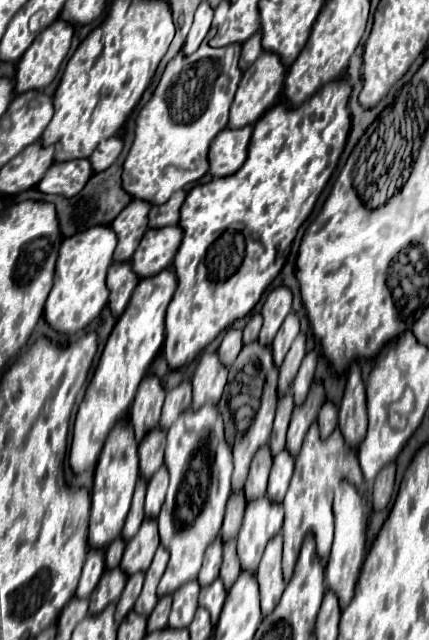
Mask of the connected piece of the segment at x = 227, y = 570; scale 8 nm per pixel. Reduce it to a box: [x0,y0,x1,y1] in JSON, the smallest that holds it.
[219,540,241,590]

